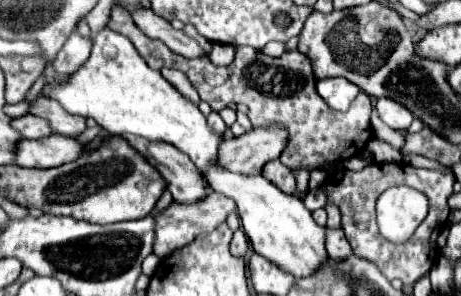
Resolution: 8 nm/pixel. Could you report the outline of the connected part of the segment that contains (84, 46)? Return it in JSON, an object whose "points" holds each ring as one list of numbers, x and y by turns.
{"points":[[77,30,71,32,71,36,67,38,67,42,63,44,55,58,55,70,61,76,71,76,79,68,79,64,83,64,89,58,91,46,93,46,91,38,83,38]]}

